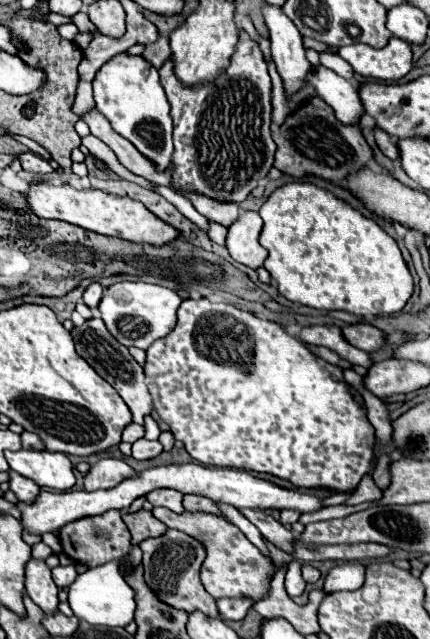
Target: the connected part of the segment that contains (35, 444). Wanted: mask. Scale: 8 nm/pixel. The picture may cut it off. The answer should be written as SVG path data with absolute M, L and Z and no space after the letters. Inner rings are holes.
M24 431L22 433L22 447L24 449L36 449L36 451L38 449L46 449L44 443L40 441L40 437L36 433L30 433L30 431Z

